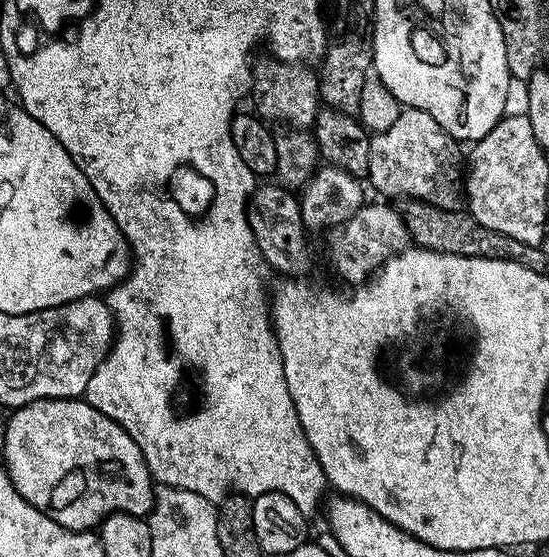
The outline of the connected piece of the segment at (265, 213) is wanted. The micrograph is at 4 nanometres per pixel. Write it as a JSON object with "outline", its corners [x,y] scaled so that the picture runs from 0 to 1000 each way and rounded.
{"outline":[[[503,325],[497,327],[486,329],[485,334],[470,332],[454,355],[454,400],[457,402],[457,417],[464,424],[464,438],[479,460],[485,479],[497,483],[499,478],[508,488],[506,494],[561,494],[556,490],[563,485],[563,434],[556,429],[559,408],[548,386],[548,364],[543,350],[532,339],[521,338]]]}

